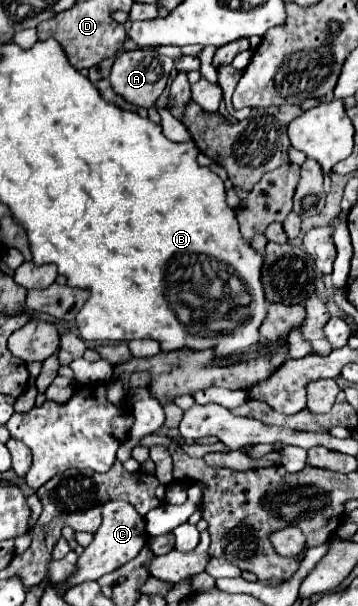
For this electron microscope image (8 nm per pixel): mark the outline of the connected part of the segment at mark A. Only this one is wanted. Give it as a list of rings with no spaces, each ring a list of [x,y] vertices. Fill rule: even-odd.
[[[132,49],[132,51],[122,51],[116,55],[116,61],[110,71],[110,85],[112,89],[122,95],[128,103],[140,105],[140,107],[154,107],[162,91],[166,89],[170,71],[174,67],[174,61],[166,55],[160,55],[156,49]]]

